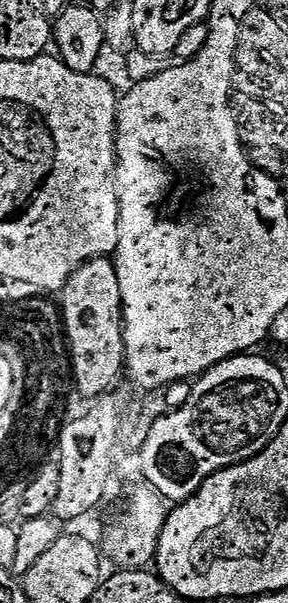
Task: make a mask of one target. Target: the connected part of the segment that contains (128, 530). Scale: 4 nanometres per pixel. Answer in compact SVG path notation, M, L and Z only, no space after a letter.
M138 484L127 494L127 503L107 522L103 530L101 554L113 567L122 570L142 570L150 567L155 561L155 553L159 547L159 537L163 526L167 523L168 503L155 489L146 484Z

